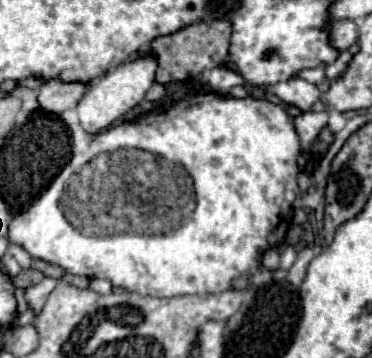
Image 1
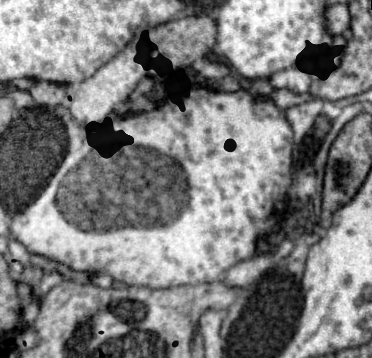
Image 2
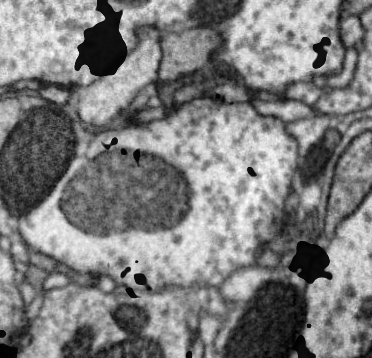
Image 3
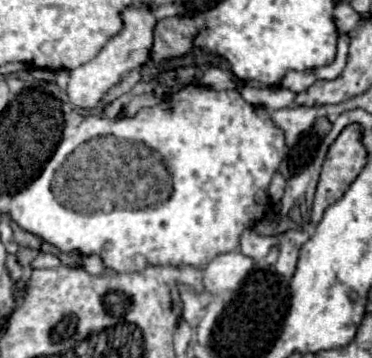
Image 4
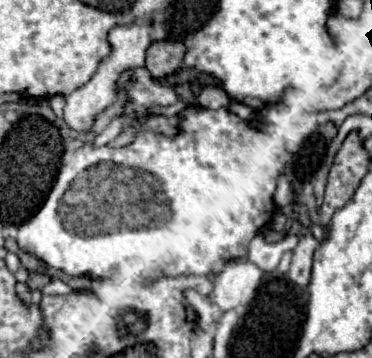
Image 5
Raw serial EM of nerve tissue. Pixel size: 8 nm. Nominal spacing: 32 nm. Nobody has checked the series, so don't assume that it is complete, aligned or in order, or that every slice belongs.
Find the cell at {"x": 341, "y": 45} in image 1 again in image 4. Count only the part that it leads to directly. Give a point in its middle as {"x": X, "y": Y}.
{"x": 346, "y": 18}

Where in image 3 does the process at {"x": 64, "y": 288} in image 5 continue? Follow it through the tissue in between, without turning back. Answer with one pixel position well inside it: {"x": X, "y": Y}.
{"x": 55, "y": 280}

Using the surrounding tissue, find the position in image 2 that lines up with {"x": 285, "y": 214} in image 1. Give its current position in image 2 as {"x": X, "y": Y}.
{"x": 282, "y": 203}

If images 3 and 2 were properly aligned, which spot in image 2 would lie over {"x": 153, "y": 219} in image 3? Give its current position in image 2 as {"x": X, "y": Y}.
{"x": 150, "y": 213}

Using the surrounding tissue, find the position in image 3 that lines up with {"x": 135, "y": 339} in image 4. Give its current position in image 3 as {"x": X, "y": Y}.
{"x": 151, "y": 355}

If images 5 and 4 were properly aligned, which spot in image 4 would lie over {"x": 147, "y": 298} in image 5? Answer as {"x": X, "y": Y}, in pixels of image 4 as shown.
{"x": 134, "y": 282}

